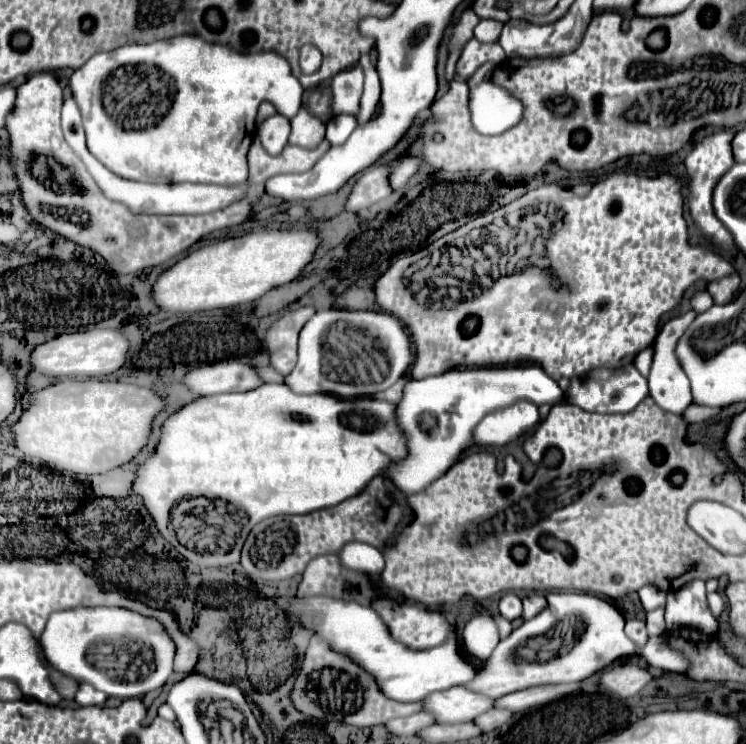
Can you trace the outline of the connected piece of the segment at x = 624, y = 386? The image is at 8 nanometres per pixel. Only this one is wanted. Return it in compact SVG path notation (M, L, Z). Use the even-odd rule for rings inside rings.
M625 365L619 369L593 369L585 377L573 377L569 389L565 391L565 401L577 405L591 413L631 413L641 399L647 397L647 379L635 369L635 365Z

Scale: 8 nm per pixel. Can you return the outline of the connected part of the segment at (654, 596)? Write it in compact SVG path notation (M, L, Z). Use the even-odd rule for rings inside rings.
M645 585L639 589L639 599L645 607L645 611L653 611L661 605L665 605L665 593L657 593L657 589L653 585Z

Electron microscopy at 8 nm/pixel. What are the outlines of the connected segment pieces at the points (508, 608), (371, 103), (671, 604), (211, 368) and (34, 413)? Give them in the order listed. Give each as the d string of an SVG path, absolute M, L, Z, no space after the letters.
M515 593L503 595L501 601L499 601L499 611L501 611L501 615L503 615L505 619L509 619L509 621L519 619L519 617L521 617L521 611L523 611L521 599L519 599Z
M368 54L362 55L358 61L358 64L365 69L365 93L361 97L361 111L357 115L357 121L359 125L363 121L369 121L377 109L377 103L379 103L379 95L381 95L381 83L379 83L379 77L377 77L377 71L375 71L375 65L371 63Z
M695 579L681 589L667 593L665 621L669 631L687 627L705 635L713 635L719 629L719 623L709 611L705 599L705 583Z
M217 361L213 365L199 365L185 377L185 385L197 395L251 391L263 385L261 377L251 365L241 361Z
M61 379L31 395L29 409L13 425L15 445L57 471L107 473L131 461L147 445L151 423L163 409L163 397L149 387L121 381Z

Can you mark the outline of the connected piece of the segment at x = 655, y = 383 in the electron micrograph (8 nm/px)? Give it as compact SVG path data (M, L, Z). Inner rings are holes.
M689 311L685 315L673 317L669 319L663 329L659 331L655 345L653 345L653 365L651 365L651 373L649 373L649 395L655 399L655 403L671 413L681 415L693 401L691 401L691 389L689 389L689 379L675 355L675 345L679 341L679 337L687 331L687 327L691 325L691 321L695 319L695 311Z

